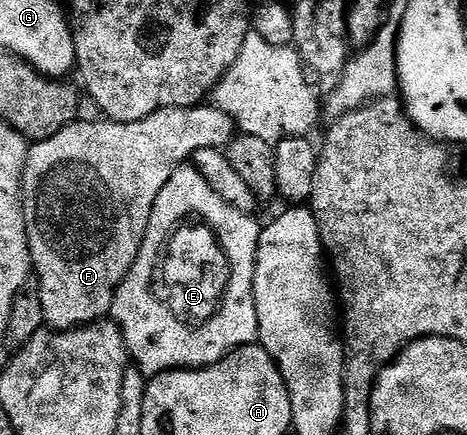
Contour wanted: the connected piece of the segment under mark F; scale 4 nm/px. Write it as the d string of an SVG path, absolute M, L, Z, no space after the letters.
M202 103L182 109L160 109L147 119L135 123L121 124L120 121L100 119L101 121L84 121L78 119L71 122L59 135L51 135L51 139L43 139L28 146L25 154L25 166L21 176L21 209L25 213L25 226L27 227L27 239L29 240L29 260L32 272L37 278L41 288L43 299L43 319L50 330L75 329L82 325L91 325L110 316L113 307L113 296L117 294L117 288L121 281L131 271L135 259L145 242L148 223L151 220L152 204L163 190L172 173L182 168L192 158L195 151L203 147L224 150L235 136L235 126L230 113L224 113L212 103Z

